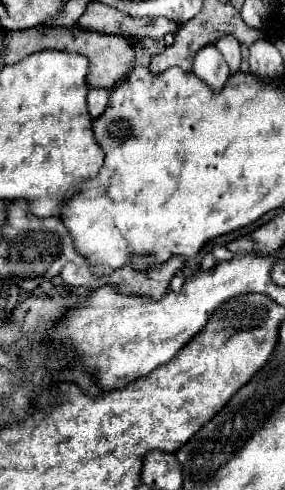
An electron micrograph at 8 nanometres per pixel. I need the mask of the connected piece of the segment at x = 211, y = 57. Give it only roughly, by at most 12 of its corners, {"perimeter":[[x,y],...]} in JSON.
{"perimeter":[[215,45],[203,47],[193,73],[213,91],[229,79],[229,67]]}

